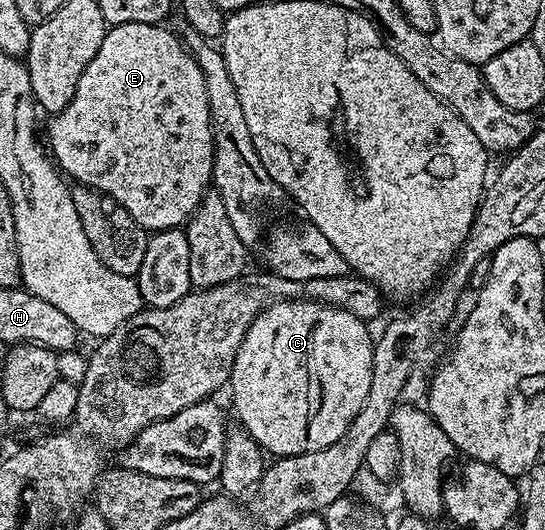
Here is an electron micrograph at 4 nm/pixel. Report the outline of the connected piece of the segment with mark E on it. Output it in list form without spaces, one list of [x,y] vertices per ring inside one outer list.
[[[157,23],[111,27],[101,41],[101,49],[97,49],[97,57],[85,65],[73,101],[50,120],[47,135],[45,131],[50,154],[68,180],[75,179],[71,181],[113,197],[148,233],[182,228],[208,194],[215,168],[205,77],[178,34],[165,28]]]

